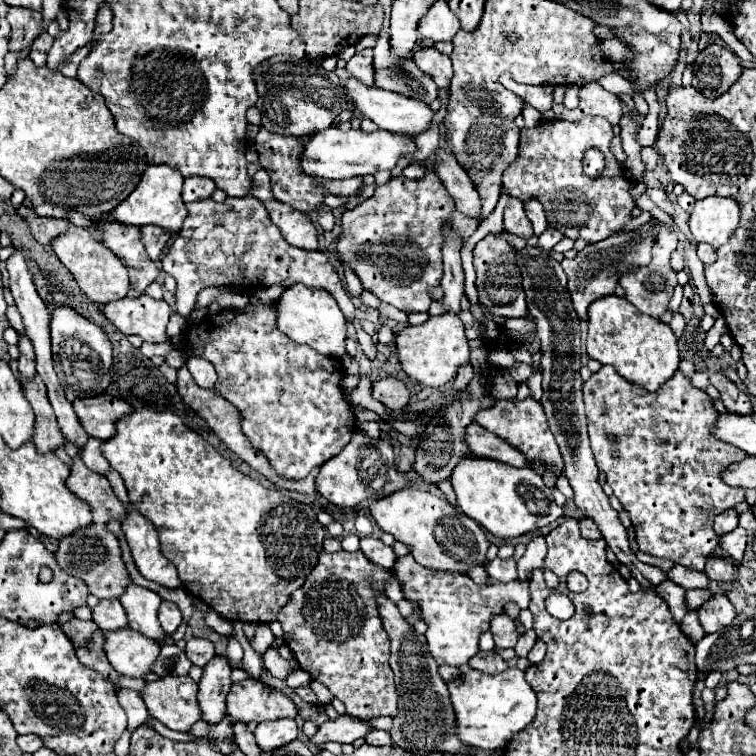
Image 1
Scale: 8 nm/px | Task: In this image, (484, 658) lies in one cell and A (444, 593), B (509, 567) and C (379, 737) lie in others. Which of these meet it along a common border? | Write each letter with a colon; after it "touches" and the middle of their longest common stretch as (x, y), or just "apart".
A: touches (473, 656)
B: apart
C: apart

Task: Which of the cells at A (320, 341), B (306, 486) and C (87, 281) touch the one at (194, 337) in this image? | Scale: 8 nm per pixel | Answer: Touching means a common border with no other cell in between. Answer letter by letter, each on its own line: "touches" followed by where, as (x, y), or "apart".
A: touches (296, 341)
B: touches (256, 446)
C: apart

